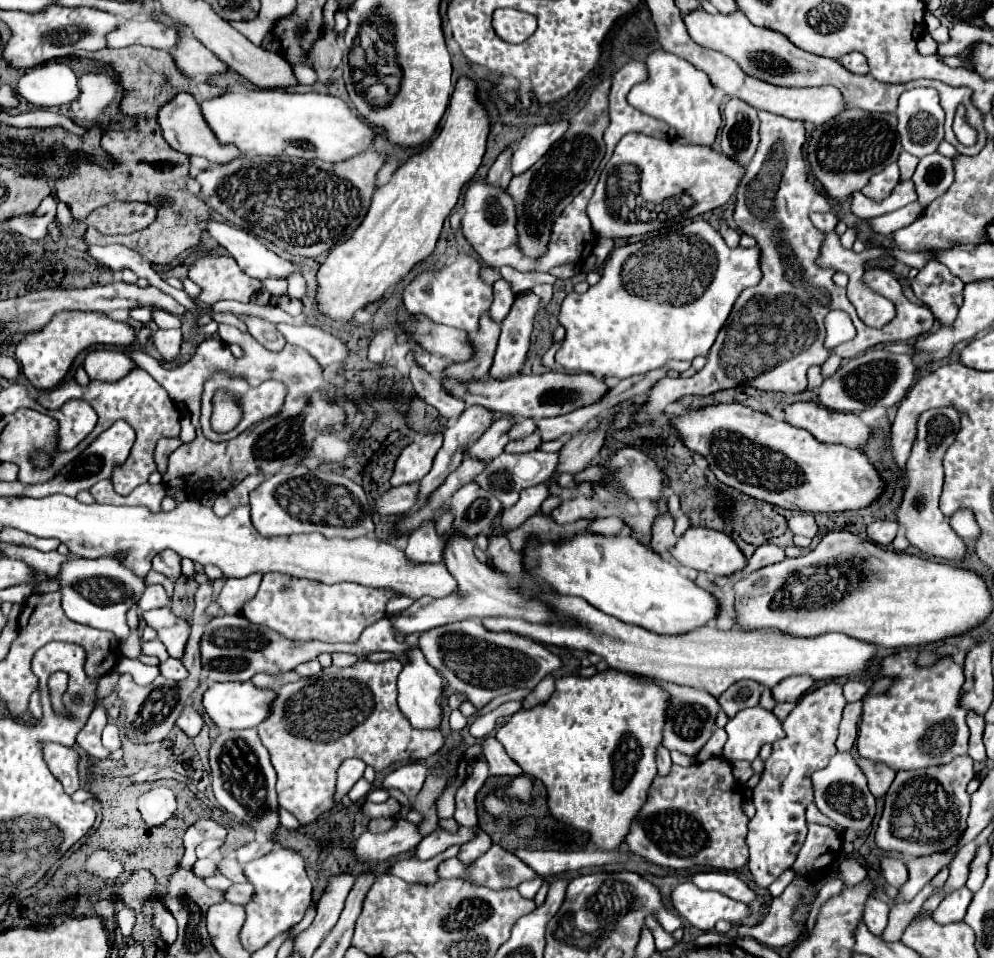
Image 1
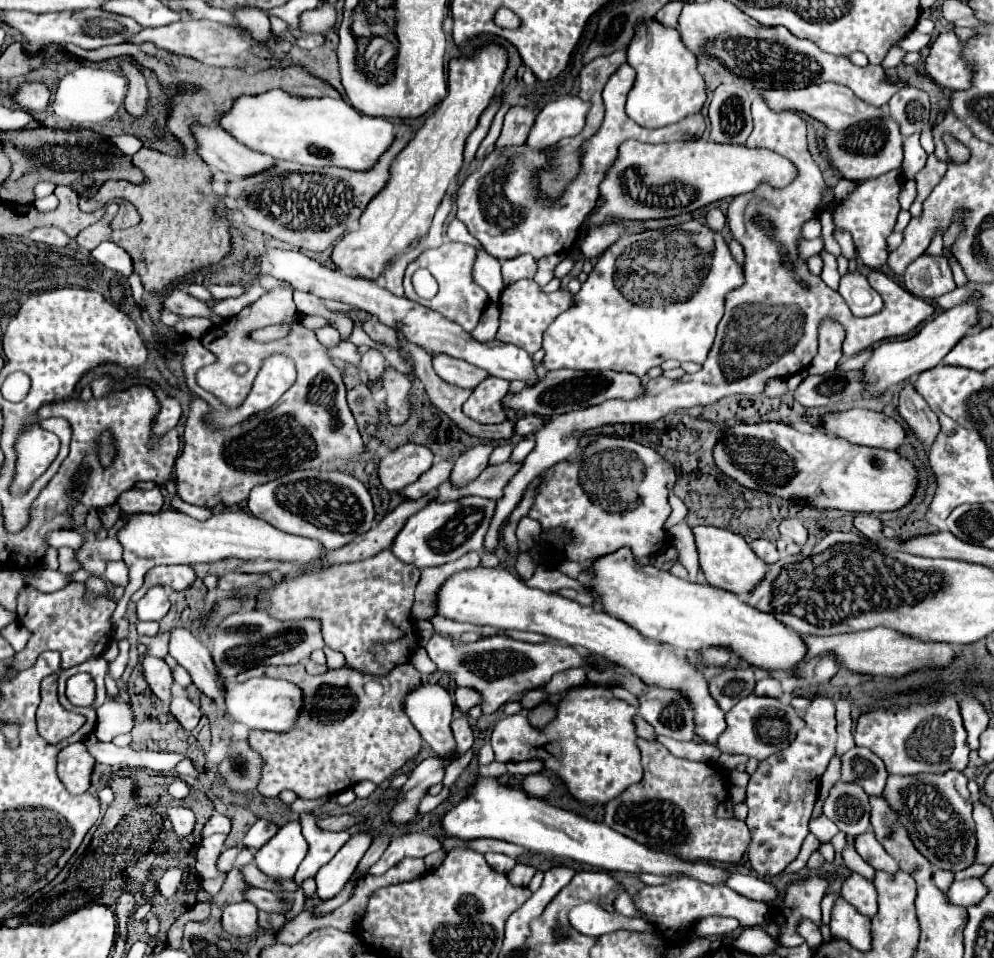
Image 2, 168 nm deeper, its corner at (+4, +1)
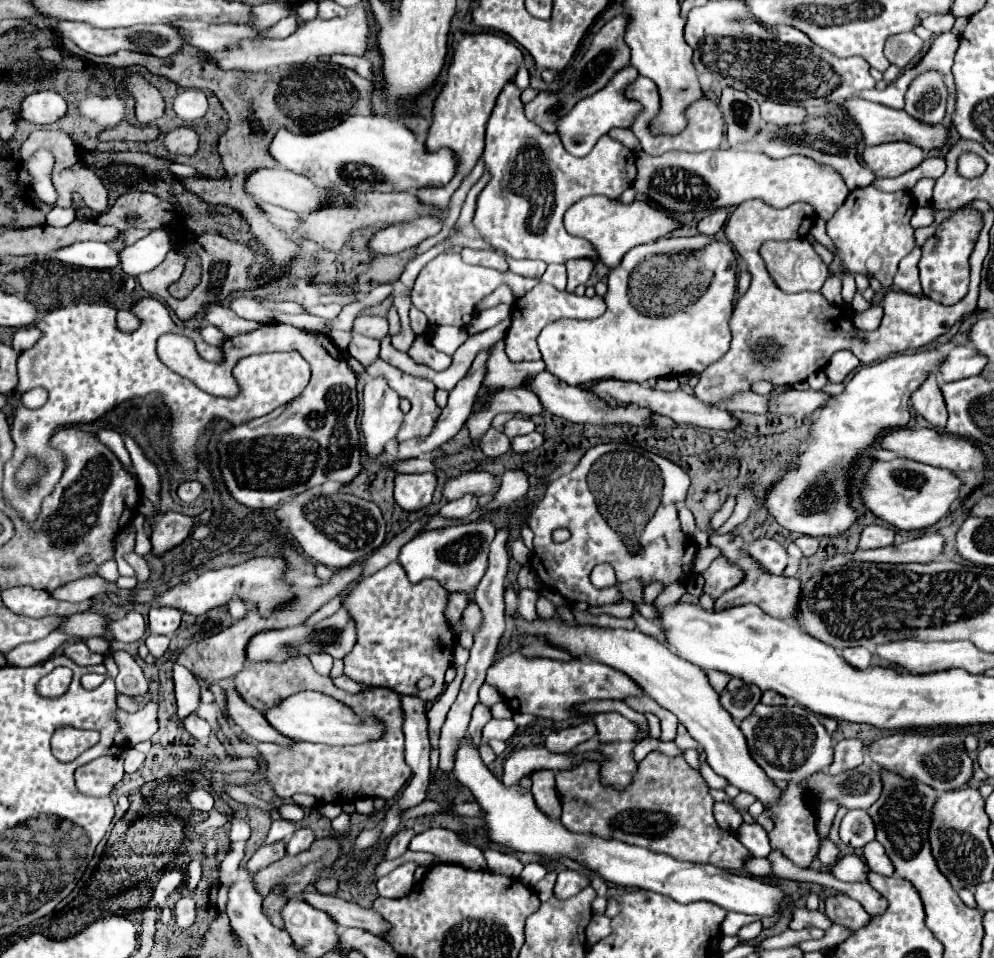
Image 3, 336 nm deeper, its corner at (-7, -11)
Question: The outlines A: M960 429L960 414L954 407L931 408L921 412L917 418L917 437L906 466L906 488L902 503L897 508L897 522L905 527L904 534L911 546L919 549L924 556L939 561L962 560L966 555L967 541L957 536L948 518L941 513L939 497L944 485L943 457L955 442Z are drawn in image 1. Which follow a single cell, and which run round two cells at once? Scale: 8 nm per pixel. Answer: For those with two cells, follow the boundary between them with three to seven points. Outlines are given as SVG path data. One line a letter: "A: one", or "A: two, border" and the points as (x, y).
A: one

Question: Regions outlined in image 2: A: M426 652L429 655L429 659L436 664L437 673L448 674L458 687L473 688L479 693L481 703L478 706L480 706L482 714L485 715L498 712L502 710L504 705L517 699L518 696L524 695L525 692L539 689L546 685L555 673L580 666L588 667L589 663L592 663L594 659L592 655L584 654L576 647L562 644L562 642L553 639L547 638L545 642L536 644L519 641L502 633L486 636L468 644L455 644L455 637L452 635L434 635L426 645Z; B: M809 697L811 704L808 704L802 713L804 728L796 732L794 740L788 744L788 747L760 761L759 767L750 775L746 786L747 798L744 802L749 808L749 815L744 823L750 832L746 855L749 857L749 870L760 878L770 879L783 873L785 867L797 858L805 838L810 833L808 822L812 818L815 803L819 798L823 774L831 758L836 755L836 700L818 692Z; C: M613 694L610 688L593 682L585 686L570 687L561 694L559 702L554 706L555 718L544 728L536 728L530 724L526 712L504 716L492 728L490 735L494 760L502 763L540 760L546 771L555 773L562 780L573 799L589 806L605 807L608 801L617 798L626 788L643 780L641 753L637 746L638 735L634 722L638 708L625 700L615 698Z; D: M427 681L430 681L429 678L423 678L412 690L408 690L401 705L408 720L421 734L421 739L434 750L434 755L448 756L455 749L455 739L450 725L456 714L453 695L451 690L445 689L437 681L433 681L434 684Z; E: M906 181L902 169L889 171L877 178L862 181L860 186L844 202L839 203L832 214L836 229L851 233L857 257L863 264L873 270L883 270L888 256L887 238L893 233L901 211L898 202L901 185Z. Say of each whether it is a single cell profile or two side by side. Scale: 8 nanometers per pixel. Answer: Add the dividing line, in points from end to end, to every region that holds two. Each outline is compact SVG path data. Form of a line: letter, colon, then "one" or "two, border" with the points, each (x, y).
A: one
B: one
C: one
D: one
E: one

